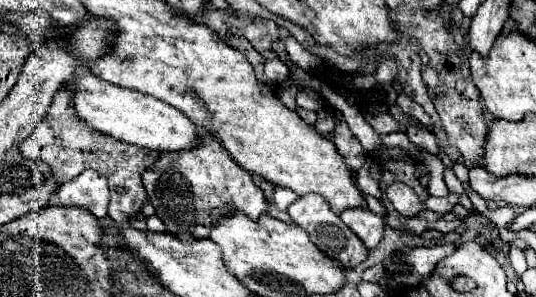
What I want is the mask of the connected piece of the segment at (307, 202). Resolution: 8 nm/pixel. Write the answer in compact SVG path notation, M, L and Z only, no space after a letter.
M305 194L305 196L297 198L297 200L287 208L287 214L293 218L293 222L295 222L297 226L301 226L301 228L309 234L311 242L313 242L319 250L323 250L327 256L331 256L331 258L335 258L337 262L341 262L345 268L355 268L357 264L361 264L361 262L367 258L369 250L365 250L365 244L341 222L341 218L339 218L337 214L333 214L333 212L329 210L329 204L327 204L325 198L321 198L319 194Z

